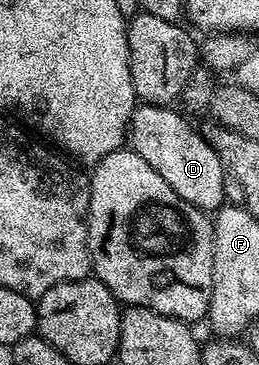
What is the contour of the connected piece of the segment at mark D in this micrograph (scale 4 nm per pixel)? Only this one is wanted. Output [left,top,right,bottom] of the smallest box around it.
[130,104,225,211]

